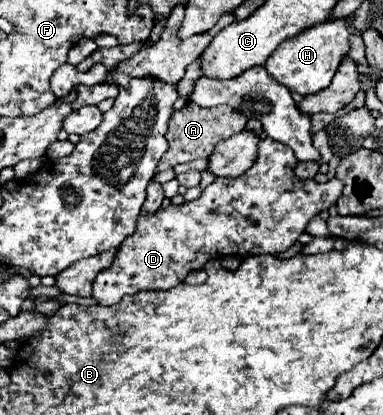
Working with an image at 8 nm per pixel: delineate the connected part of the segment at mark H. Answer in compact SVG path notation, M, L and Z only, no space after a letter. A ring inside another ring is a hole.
M332 19L332 21L312 27L312 31L308 29L304 33L296 35L294 39L288 39L286 43L282 43L276 49L276 53L268 57L264 67L274 81L288 87L292 93L312 95L330 85L330 81L340 65L340 59L342 59L342 55L348 53L348 49L350 49L350 45L348 45L348 31L346 31L344 19Z

